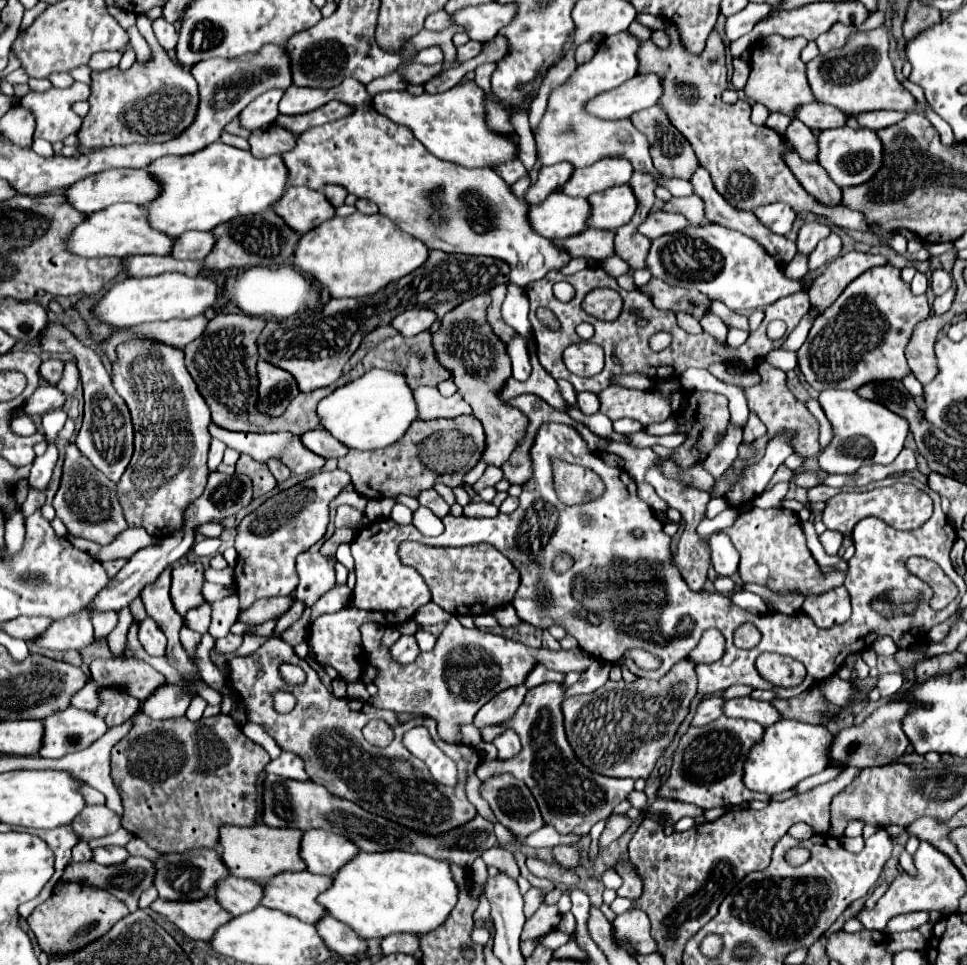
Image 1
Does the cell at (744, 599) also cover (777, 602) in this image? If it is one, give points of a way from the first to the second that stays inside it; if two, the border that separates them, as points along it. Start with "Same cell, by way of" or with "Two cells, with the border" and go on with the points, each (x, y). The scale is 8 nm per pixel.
Two cells, with the border (739, 590), (746, 590), (758, 594), (761, 597), (761, 600), (764, 600), (768, 604), (768, 610)

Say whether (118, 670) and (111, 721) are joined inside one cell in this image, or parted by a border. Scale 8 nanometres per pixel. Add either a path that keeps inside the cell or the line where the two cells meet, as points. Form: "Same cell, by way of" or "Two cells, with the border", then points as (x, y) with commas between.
Two cells, with the border (99, 686), (112, 686), (125, 689), (126, 693), (129, 693), (130, 695), (132, 695), (132, 697), (136, 697), (136, 699), (139, 702)

